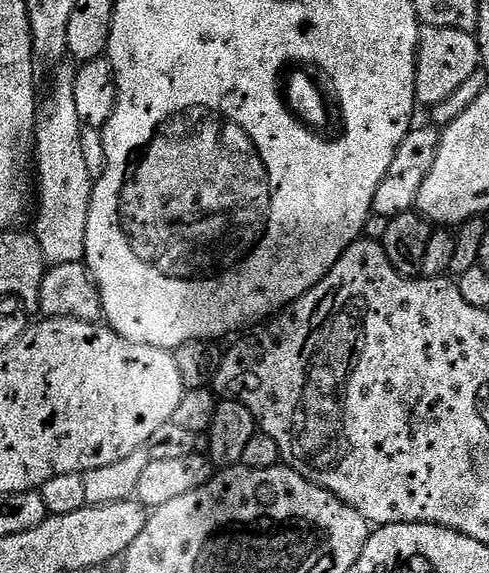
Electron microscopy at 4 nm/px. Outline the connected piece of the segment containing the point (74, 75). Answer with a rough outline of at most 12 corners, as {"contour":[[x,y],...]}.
{"contour":[[72,62],[39,111],[33,232],[48,266],[84,260],[95,182]]}

